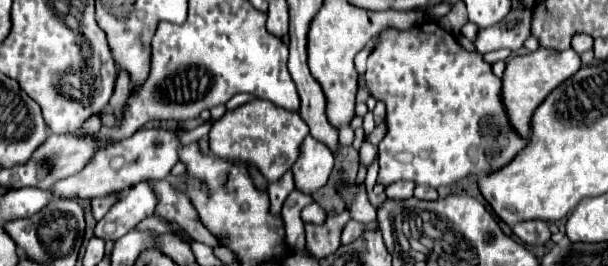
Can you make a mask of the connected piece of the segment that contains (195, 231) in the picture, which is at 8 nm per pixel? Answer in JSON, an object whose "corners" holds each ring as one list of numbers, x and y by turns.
{"corners":[[160,180,160,182,150,182,154,184,154,188,158,188,158,196,162,196,156,214,164,220,172,220,176,224,180,224,194,240,208,244,212,248,222,246,222,240,218,236,214,236,200,220,194,204,190,202,188,196,174,196,174,192,170,192,170,182,168,180]]}

